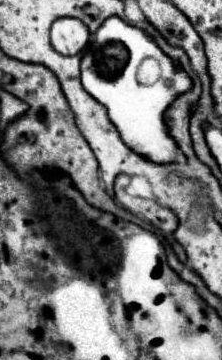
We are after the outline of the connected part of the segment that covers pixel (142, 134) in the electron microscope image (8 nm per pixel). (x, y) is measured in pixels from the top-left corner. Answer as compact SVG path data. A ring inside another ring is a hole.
M109 17L107 21L103 21L103 25L99 25L99 29L91 35L91 41L83 51L81 83L83 89L107 109L109 119L119 117L111 121L119 131L123 143L131 151L159 165L187 161L179 145L175 145L171 133L167 133L165 111L179 95L191 91L193 81L179 61L171 59L159 49L159 45L147 31L129 25L121 17ZM145 57L153 57L161 65L161 79L155 85L141 85L137 81L137 67Z

